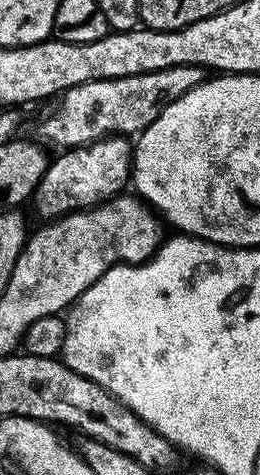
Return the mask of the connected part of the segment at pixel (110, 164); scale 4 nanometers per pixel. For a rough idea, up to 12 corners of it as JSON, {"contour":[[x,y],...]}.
{"contour":[[111,134],[67,148],[42,175],[46,218],[101,204],[132,172]]}

